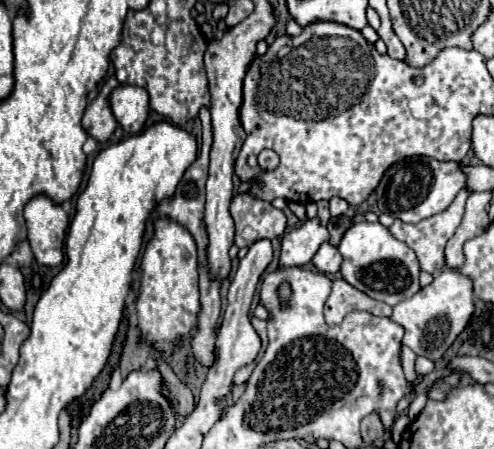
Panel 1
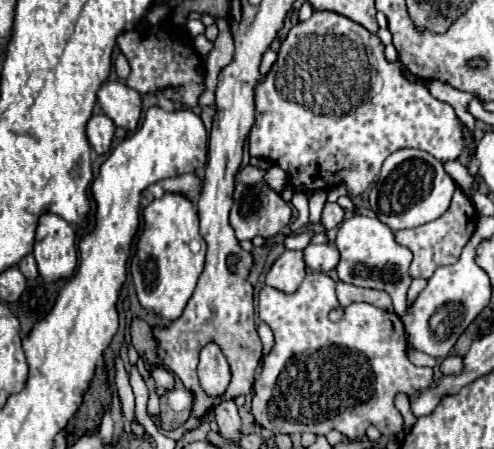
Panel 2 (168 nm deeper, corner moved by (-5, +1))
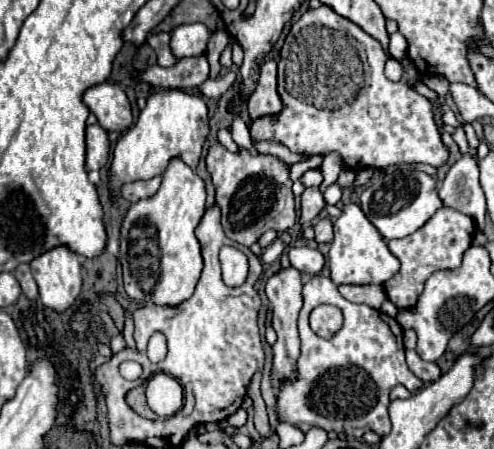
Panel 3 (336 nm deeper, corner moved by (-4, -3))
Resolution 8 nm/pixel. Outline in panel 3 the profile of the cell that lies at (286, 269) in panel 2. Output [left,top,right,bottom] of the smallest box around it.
[266,268,302,390]

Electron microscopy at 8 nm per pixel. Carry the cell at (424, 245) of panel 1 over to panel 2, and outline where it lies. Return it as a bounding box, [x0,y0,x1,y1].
[395,188,477,278]

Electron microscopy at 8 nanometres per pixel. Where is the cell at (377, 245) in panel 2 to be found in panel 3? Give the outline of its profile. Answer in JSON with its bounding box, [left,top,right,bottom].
[328,204,400,284]

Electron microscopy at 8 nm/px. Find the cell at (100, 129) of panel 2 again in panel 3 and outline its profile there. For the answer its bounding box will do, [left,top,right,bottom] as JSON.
[86,124,110,170]

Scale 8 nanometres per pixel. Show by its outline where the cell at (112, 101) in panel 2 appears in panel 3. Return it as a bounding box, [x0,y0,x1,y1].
[82,82,132,134]

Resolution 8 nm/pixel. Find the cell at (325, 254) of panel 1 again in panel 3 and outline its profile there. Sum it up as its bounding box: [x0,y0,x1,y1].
[288,248,324,274]

